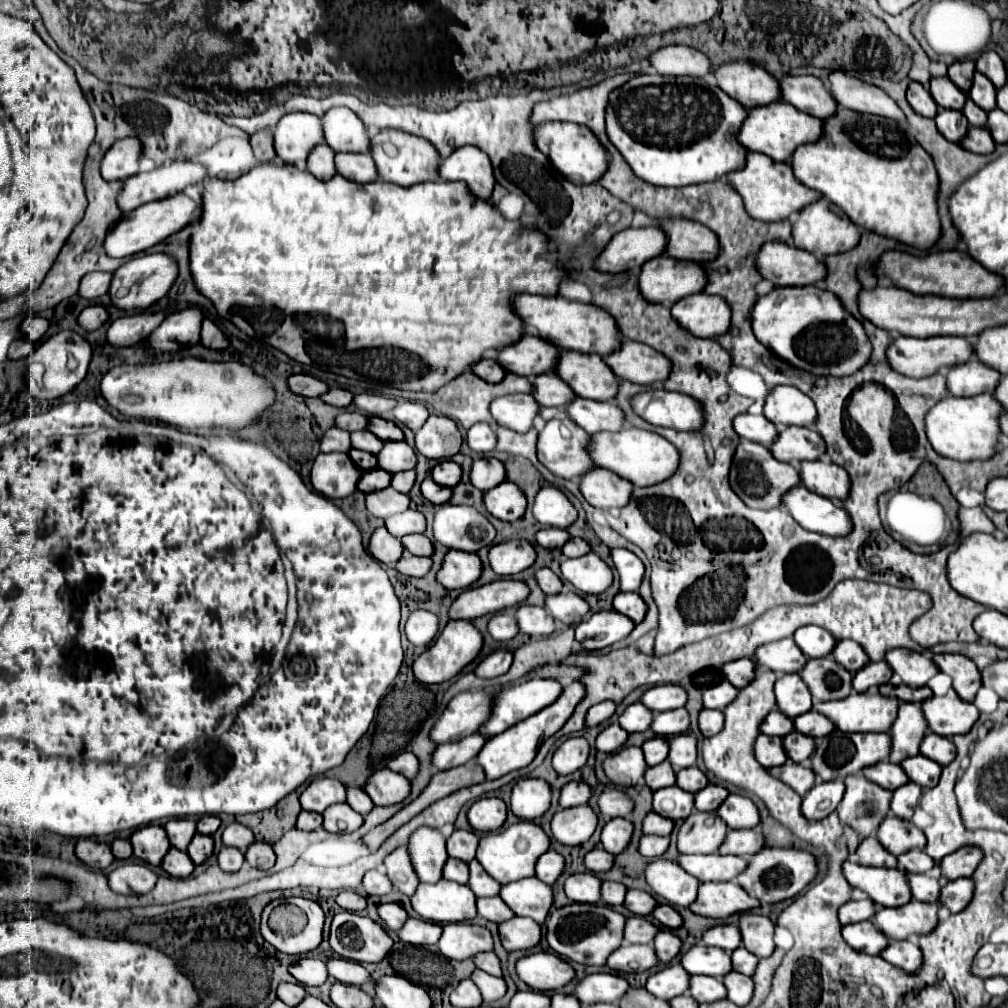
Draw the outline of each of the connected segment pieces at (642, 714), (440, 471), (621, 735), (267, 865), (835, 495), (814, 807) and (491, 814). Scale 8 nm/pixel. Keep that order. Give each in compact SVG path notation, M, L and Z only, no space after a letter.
M633 703L621 713L617 721L627 733L637 733L637 731L647 731L651 725L651 719L653 719L653 713L645 705Z
M441 461L441 463L437 463L435 467L433 467L433 473L431 473L431 477L433 477L433 481L435 483L439 483L439 485L443 485L443 487L449 487L449 489L453 489L457 483L459 483L459 477L461 477L461 467L457 465L457 463L453 463L453 461Z
M611 723L597 735L595 749L603 753L613 753L625 743L625 739L627 739L627 733L617 723Z
M255 841L247 853L245 853L245 859L251 867L257 867L257 869L271 869L275 865L275 853L271 849L269 843L259 843Z
M823 459L801 461L799 475L803 487L829 499L843 499L849 493L849 475L839 465Z
M843 779L839 781L827 781L827 783L817 783L813 785L807 795L803 797L801 803L801 813L809 821L819 821L825 819L829 813L833 813L843 797L845 785Z
M497 797L479 799L467 811L467 819L469 819L471 827L475 831L485 831L485 833L499 829L503 825L505 817L507 817L507 807Z

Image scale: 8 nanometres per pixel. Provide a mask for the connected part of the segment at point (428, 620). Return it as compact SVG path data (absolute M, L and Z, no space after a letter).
M417 609L405 621L403 631L413 645L427 645L435 639L435 633L437 633L437 615Z

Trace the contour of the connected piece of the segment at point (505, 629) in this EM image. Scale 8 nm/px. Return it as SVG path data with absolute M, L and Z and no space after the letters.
M495 613L487 623L487 631L495 641L509 641L519 633L513 613Z

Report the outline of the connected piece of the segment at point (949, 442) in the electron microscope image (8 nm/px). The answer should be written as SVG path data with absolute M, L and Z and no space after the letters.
M947 395L941 399L925 417L925 431L931 447L947 457L959 461L971 459L989 459L993 455L993 447L999 435L999 415L1003 407L989 395L975 395L975 397L953 397Z

